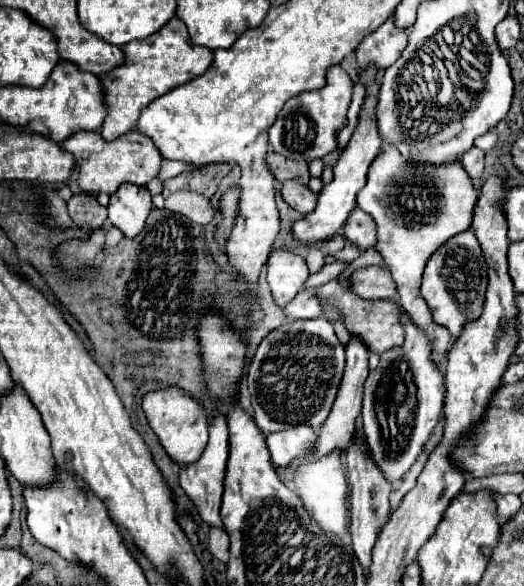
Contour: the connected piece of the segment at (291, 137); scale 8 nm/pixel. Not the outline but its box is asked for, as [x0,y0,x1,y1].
[268,65,352,161]

